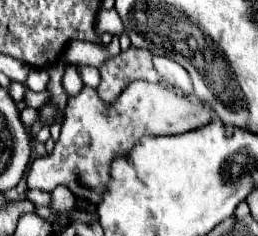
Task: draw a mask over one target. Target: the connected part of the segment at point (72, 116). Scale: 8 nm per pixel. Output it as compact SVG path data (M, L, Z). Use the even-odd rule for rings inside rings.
M133 81L129 83L123 93L115 99L115 103L103 103L97 95L95 89L83 87L79 95L67 97L67 111L65 113L65 123L61 129L61 135L55 143L55 149L47 157L39 157L31 163L29 175L27 175L27 185L29 189L39 189L51 193L55 187L63 185L67 187L77 199L83 199L97 205L103 195L103 187L109 181L109 163L125 155L143 135L181 135L187 131L193 131L193 127L203 127L213 119L211 107L207 107L201 101L191 101L183 91L175 87L163 87L159 83L147 83L147 81Z

